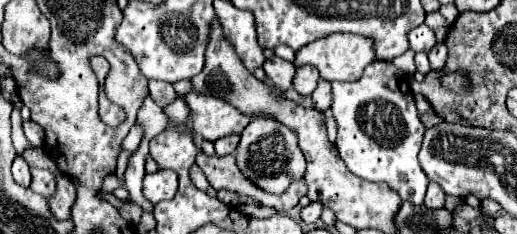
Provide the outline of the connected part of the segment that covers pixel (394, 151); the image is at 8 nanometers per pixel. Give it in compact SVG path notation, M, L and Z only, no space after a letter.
M374 61L364 69L362 79L332 83L332 97L332 113L338 123L336 149L346 167L360 179L386 183L398 191L404 201L422 205L430 183L418 163L424 125L418 119L406 73L388 61Z

